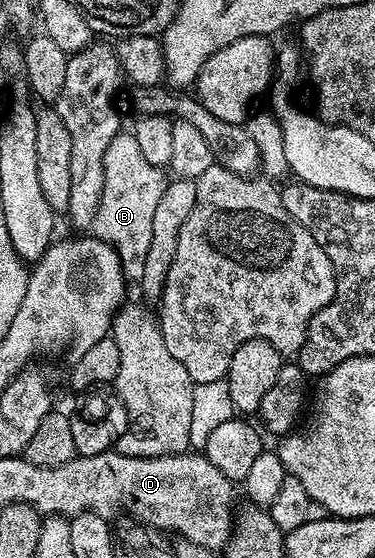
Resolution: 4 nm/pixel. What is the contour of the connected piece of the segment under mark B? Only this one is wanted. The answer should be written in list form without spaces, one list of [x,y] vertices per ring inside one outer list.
[[[123,130],[116,138],[112,138],[112,146],[108,146],[104,154],[104,190],[100,198],[100,206],[96,210],[92,232],[98,239],[114,247],[127,281],[138,282],[142,279],[144,258],[148,258],[148,246],[152,242],[152,217],[156,214],[156,205],[160,202],[160,194],[164,194],[167,183],[167,173],[159,165],[148,162],[148,158],[144,158],[144,153],[140,150],[140,142],[136,142],[133,134]]]

